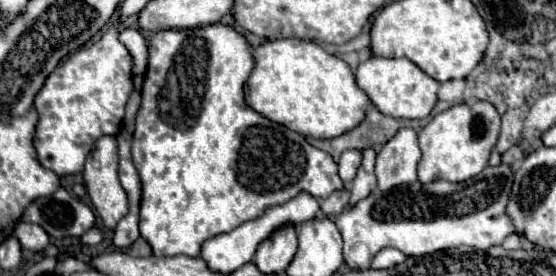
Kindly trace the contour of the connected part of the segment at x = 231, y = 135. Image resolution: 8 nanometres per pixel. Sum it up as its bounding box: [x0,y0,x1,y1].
[131,24,345,258]

